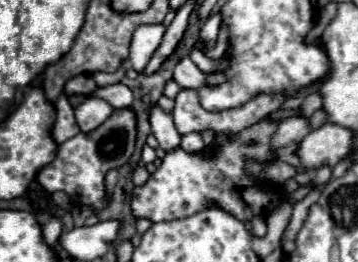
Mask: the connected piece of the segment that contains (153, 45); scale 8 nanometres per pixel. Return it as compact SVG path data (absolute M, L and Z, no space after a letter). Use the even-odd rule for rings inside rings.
M163 23L141 25L133 33L131 49L129 49L129 65L137 73L143 73L147 61L151 59L151 55L155 53L155 49L159 47L159 43L163 39L163 33L165 33L165 25Z

